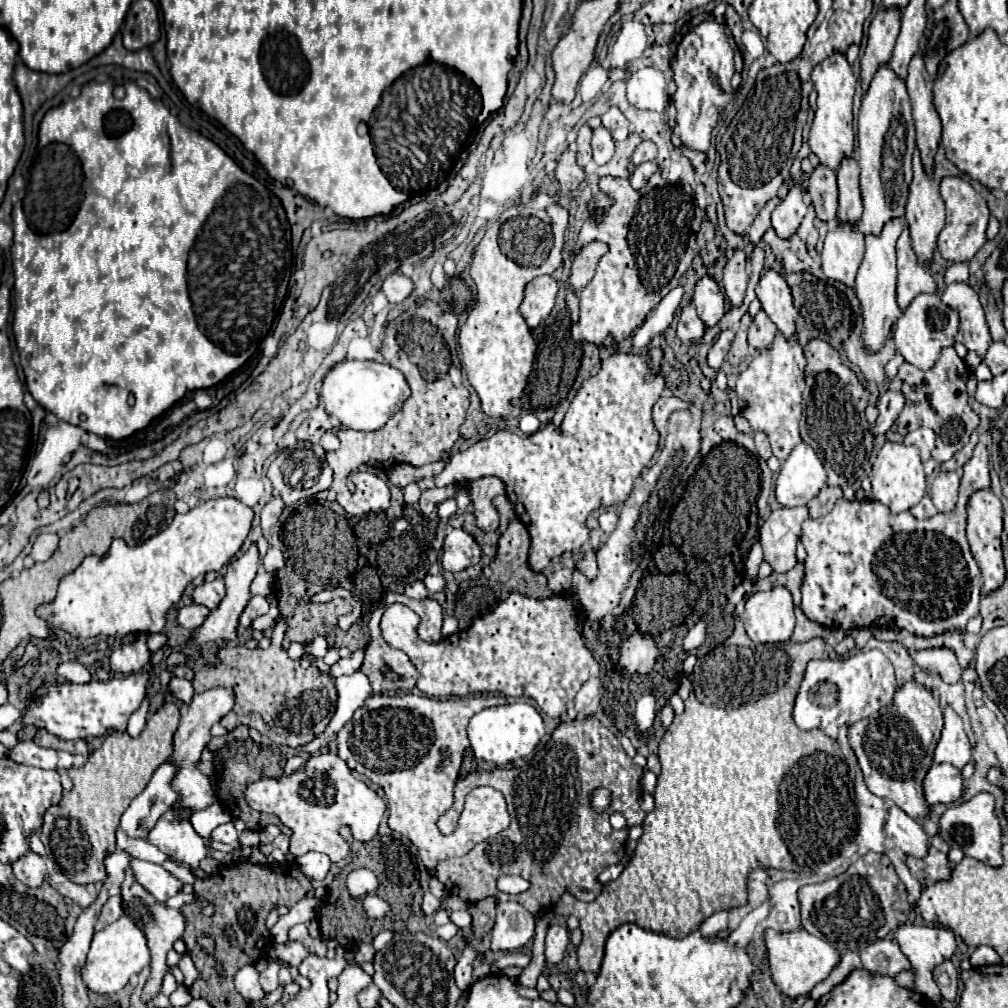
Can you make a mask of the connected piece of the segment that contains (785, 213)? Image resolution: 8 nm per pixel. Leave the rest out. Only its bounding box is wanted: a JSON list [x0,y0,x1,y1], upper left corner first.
[772,184,808,240]

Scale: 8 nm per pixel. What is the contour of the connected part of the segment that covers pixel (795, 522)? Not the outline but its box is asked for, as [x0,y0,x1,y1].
[760,508,808,574]

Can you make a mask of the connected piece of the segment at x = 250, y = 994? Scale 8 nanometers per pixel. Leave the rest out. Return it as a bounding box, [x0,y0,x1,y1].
[234,966,264,1006]

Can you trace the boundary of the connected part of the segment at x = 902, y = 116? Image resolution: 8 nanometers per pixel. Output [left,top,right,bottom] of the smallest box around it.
[858,66,916,236]

